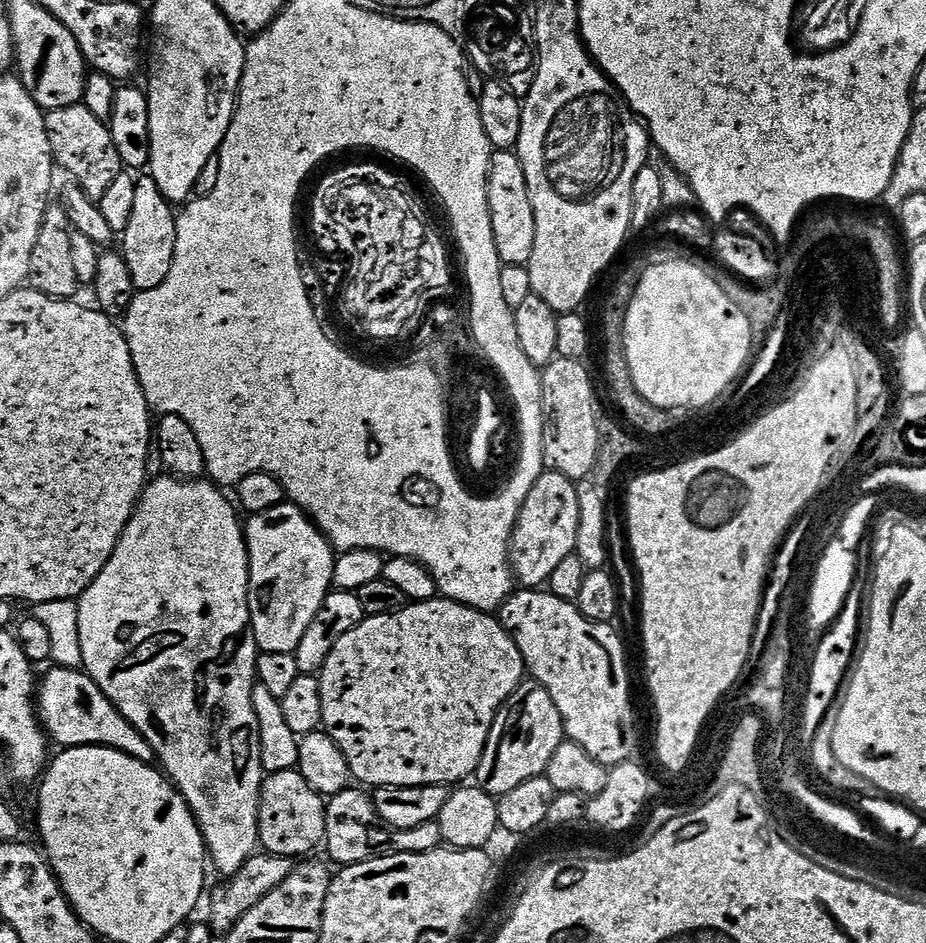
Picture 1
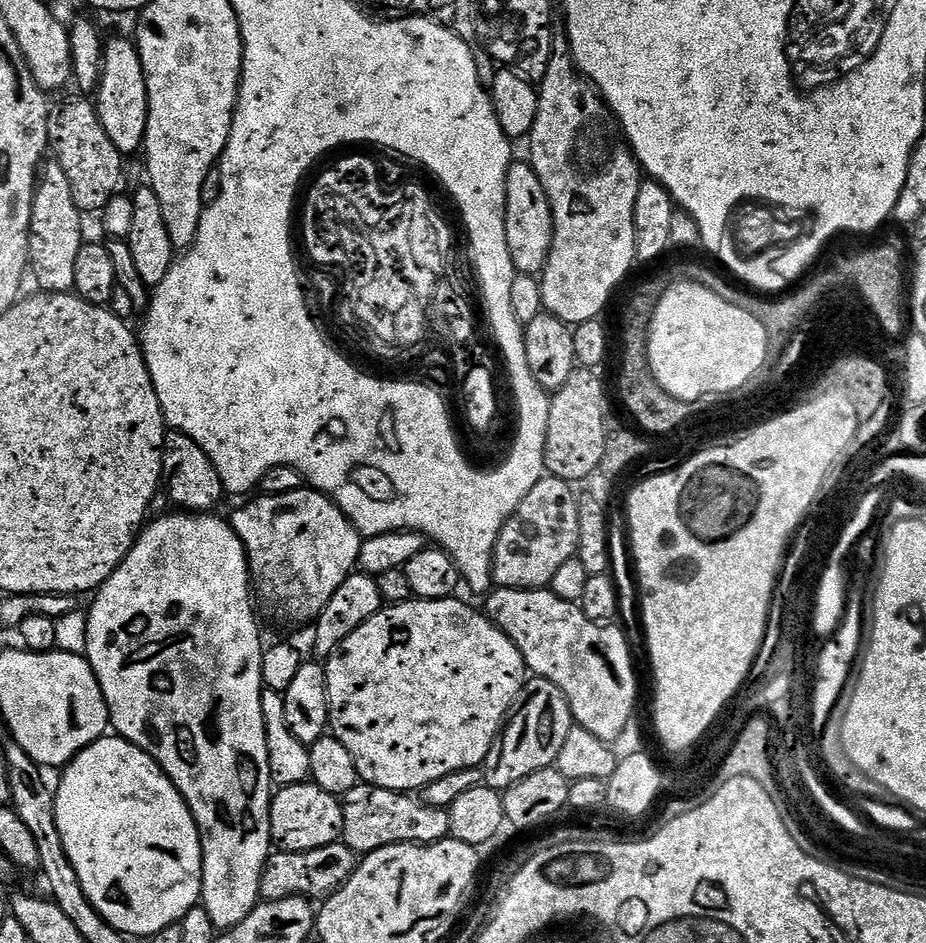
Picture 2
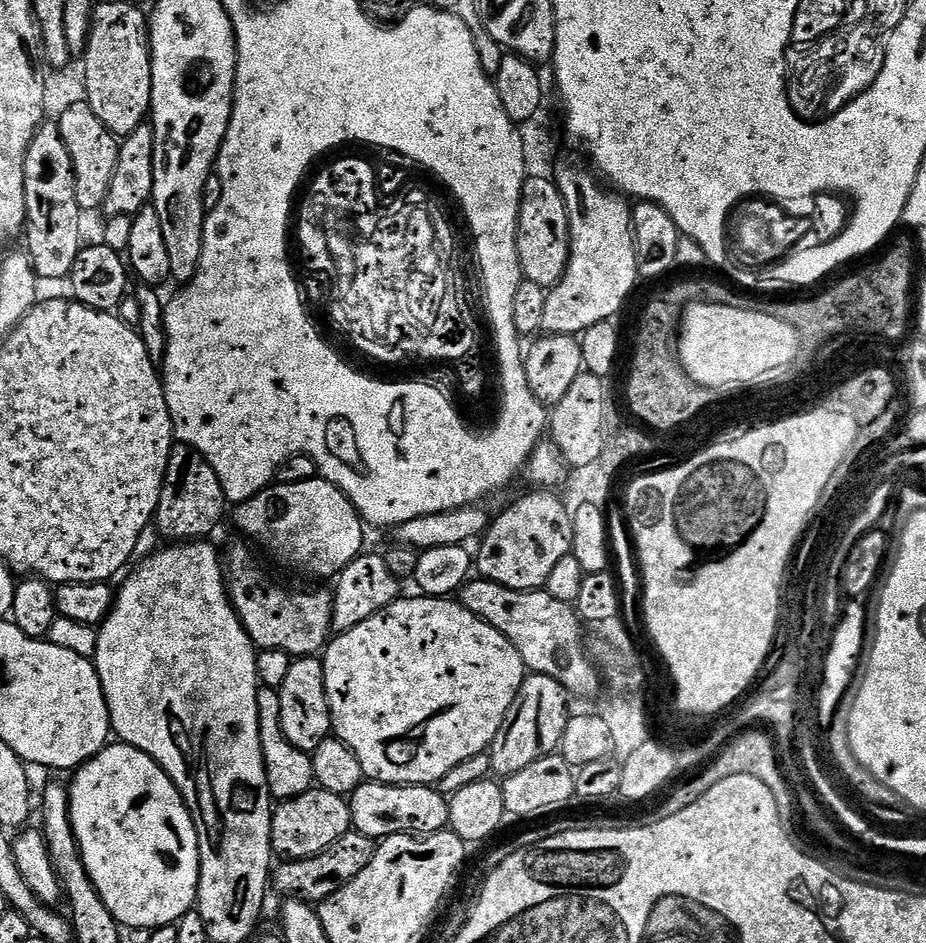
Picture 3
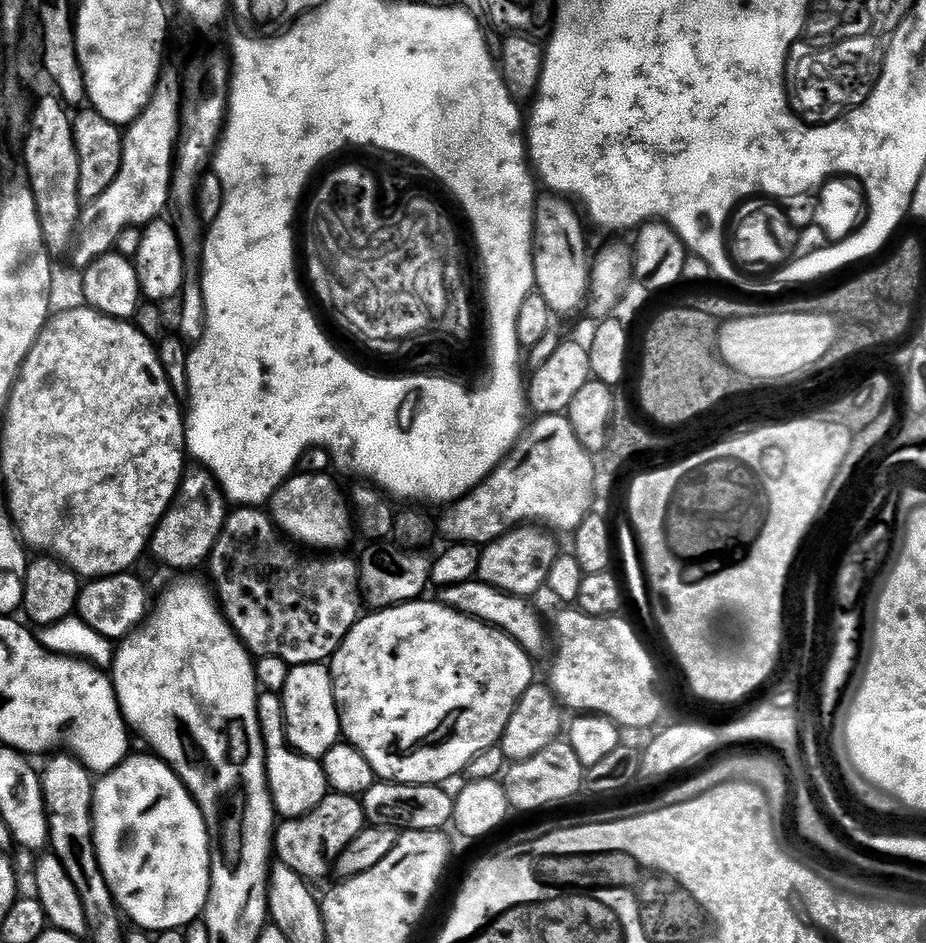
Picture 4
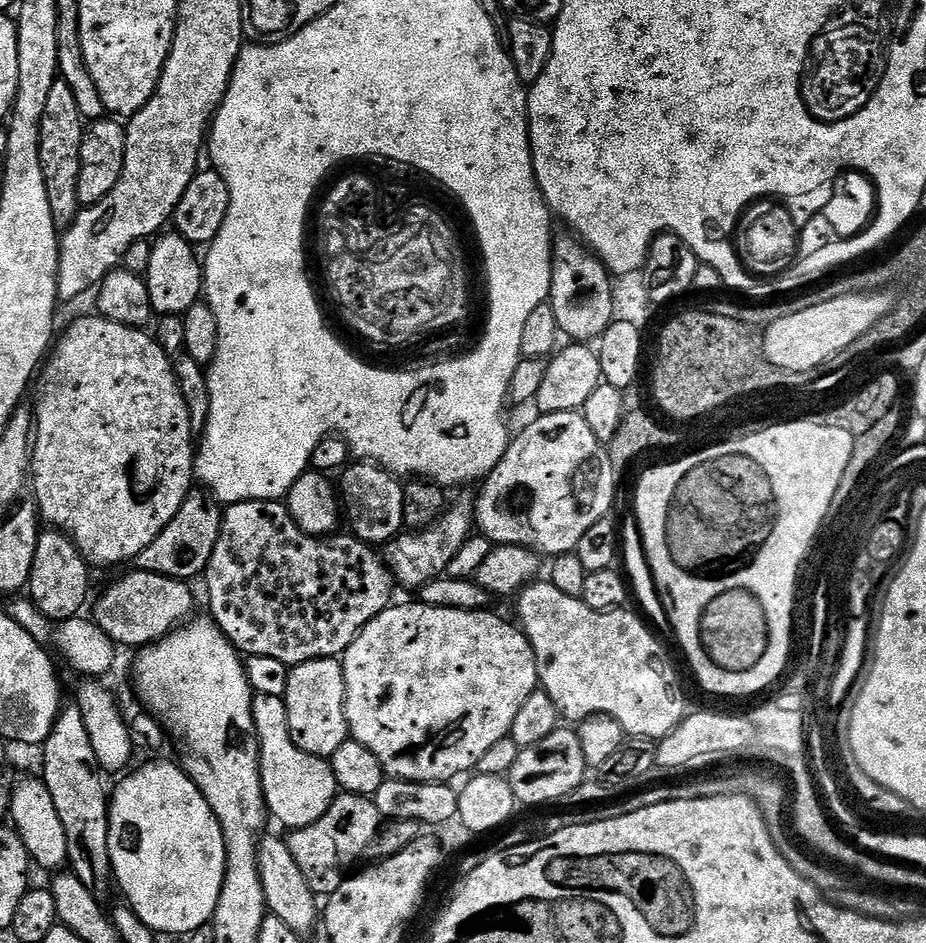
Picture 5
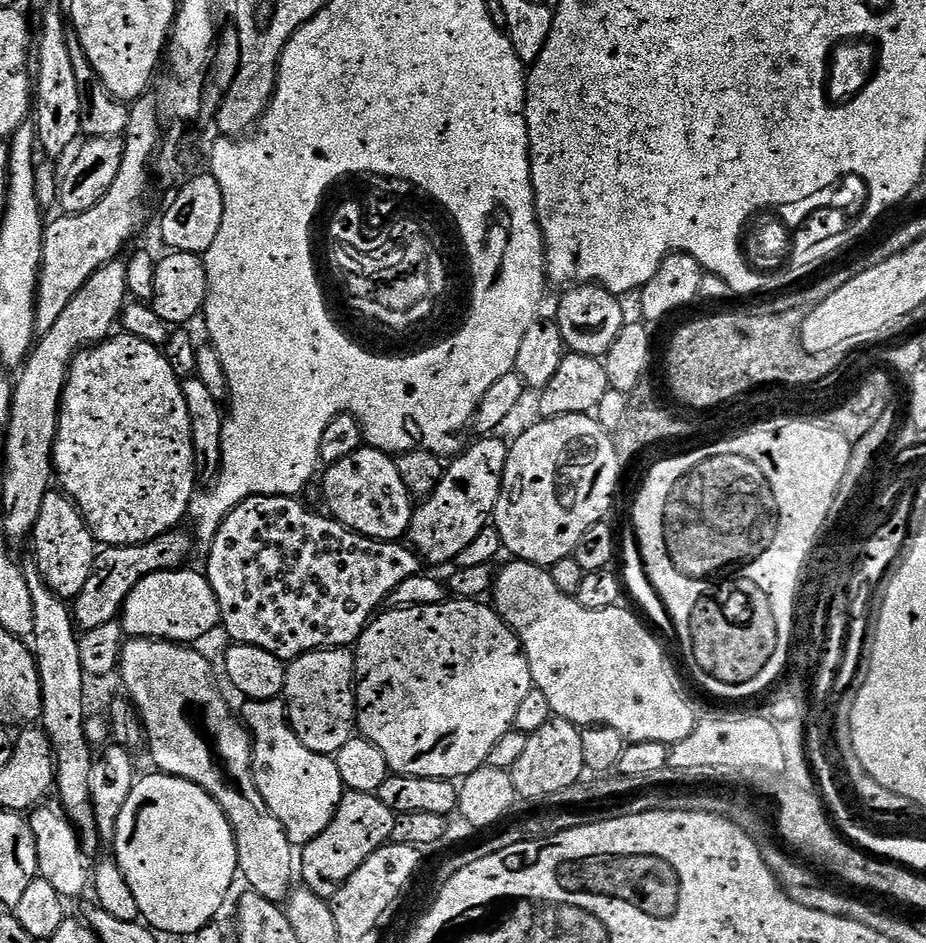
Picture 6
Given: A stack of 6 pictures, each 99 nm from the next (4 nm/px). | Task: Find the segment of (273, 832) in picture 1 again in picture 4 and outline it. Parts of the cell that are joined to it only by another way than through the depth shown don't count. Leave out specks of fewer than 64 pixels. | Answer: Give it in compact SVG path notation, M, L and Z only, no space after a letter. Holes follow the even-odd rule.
M332 792L323 802L304 816L285 819L274 833L274 856L279 863L290 866L299 876L314 882L318 876L333 871L339 856L358 838L366 826L363 803L355 796Z

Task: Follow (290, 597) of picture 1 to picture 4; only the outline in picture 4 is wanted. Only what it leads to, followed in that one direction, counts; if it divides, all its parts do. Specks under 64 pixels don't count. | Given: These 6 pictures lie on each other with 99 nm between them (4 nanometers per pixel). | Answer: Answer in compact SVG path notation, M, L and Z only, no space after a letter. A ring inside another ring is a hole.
M303 473L289 477L272 496L268 510L273 523L293 541L324 548L326 552L345 549L342 547L352 536L350 508L335 482L326 474L312 476Z

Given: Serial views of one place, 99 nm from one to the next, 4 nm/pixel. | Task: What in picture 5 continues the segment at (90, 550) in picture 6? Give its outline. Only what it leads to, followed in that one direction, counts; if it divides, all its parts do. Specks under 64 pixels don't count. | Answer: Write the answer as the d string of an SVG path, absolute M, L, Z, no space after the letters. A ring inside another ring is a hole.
M44 530L37 535L34 562L30 566L30 578L26 589L27 599L46 619L61 622L79 617L80 607L88 600L88 571L90 565L76 548L72 537L55 530Z

